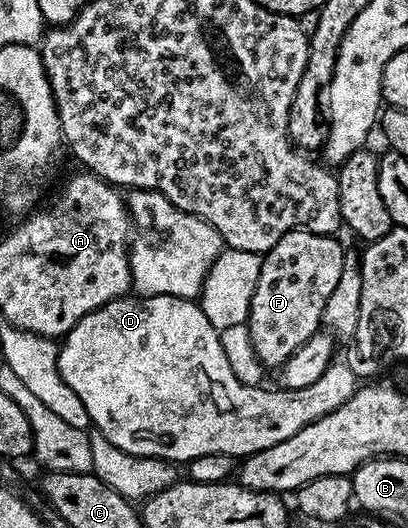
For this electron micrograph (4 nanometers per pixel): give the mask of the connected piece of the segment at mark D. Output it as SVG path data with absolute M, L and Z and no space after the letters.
M125 295L108 301L78 319L58 348L58 371L66 387L82 399L89 422L96 424L95 432L132 456L160 458L169 463L189 463L198 456L215 453L243 459L250 453L269 449L342 407L358 388L357 375L344 359L333 360L309 386L264 389L260 385L244 385L230 371L226 351L222 351L220 330L206 319L195 300L174 295Z

